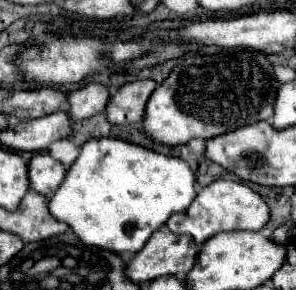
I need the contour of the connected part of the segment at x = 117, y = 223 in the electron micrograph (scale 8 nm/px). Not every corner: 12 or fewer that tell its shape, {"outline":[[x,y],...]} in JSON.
{"outline":[[92,138],[48,208],[126,256],[194,198],[184,160]]}

